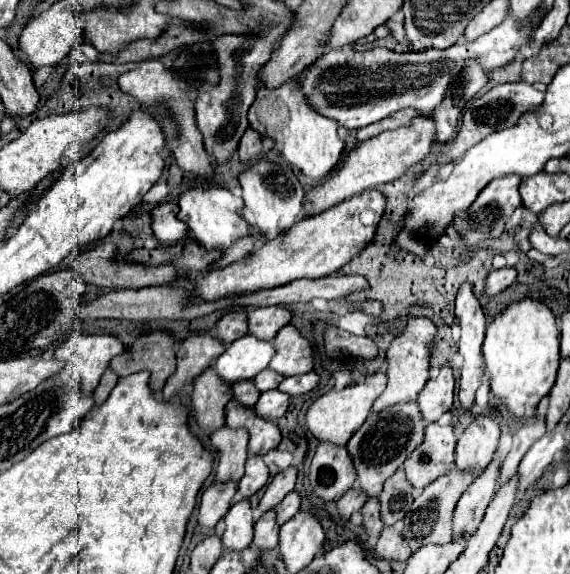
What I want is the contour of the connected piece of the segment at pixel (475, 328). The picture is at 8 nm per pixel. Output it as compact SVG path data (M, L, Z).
M463 283L457 293L455 301L455 315L461 325L461 341L459 341L459 353L463 355L463 367L461 367L461 389L459 399L465 409L469 409L475 401L475 391L479 387L479 375L483 371L483 337L485 337L485 313L479 303L479 299L473 293L471 283Z

